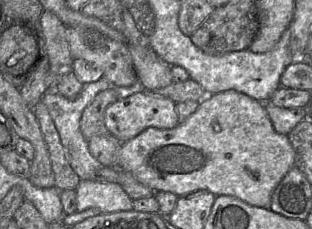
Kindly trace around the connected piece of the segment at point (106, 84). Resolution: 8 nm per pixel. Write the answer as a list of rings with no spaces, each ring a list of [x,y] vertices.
[[[102,77],[96,82],[83,84],[81,93],[75,99],[68,99],[59,93],[46,93],[40,100],[46,105],[60,136],[66,157],[72,169],[76,172],[81,180],[95,180],[96,174],[103,167],[103,164],[100,163],[96,158],[94,158],[89,152],[88,140],[83,136],[80,129],[80,119],[83,111],[93,101],[95,96],[99,92],[109,89],[113,89],[117,93],[119,99],[126,98],[135,93],[145,93],[146,91],[148,91],[142,85],[139,79],[137,79],[137,81],[129,87],[120,87]]]

